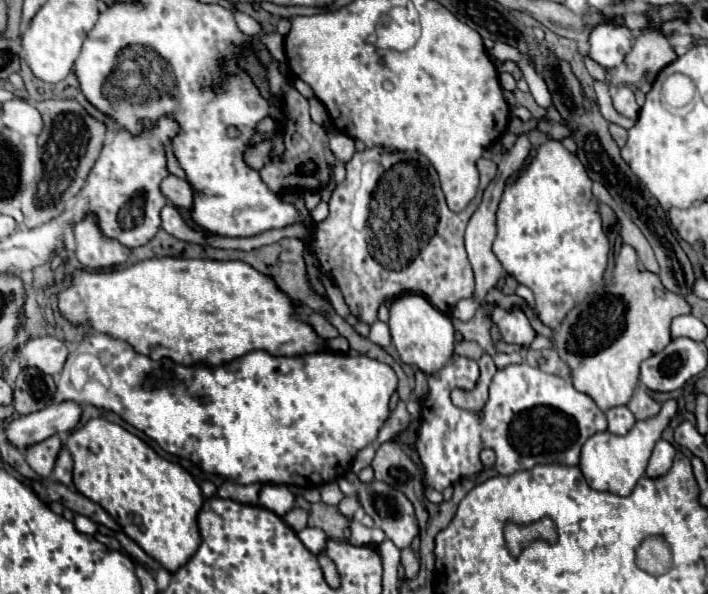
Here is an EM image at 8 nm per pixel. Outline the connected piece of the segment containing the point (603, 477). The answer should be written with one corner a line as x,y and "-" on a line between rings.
658,414
650,420
636,422
636,426
626,436
616,436
610,432
598,432
598,434
590,436
580,454
580,470
582,470
588,486
594,490
628,496
634,490
640,476
644,476
652,448
660,440
660,434
666,428
666,424
670,422
670,418
672,418
672,414

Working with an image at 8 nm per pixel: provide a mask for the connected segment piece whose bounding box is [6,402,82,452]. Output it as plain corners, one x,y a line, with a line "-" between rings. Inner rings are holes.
54,402
48,408
12,420
6,426
6,438
20,452
58,432
70,432
80,422
82,410
76,402

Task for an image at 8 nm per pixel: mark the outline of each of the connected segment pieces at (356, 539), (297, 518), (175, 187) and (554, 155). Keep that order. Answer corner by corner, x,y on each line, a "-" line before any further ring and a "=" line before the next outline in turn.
356,520
350,522
350,530
352,530
350,544
354,544
354,546
378,546
384,540
384,532
380,532
380,528
376,528
376,526
366,528
=
288,512
286,516
284,516
284,522
292,528
292,530
302,530
302,528
306,528
306,522
308,522
308,514
306,512
=
168,176
162,182
160,188
162,188
164,196
168,196
176,206
192,208
192,204
194,204
194,188
186,180
176,178
176,176
=
548,140
538,148
536,158
528,164
520,178
512,186
506,186
496,212
498,234
494,240
494,254
510,276
534,292
538,316
550,328
556,328
562,318
586,298
588,290
604,280
602,274
608,264
610,244
602,230
598,200
590,188
592,180
584,172
580,160
572,156
558,140

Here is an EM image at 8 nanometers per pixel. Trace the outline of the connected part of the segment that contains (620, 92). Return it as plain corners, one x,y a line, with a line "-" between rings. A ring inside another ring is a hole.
620,86
614,96
612,96
612,102
614,102
614,108
626,116
626,118
632,118
636,120
638,118
638,104
634,100
634,92
628,88
628,86

